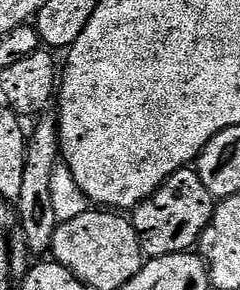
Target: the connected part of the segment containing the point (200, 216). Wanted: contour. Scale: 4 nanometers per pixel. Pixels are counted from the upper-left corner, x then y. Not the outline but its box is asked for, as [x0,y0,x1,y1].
[133,166,216,258]

